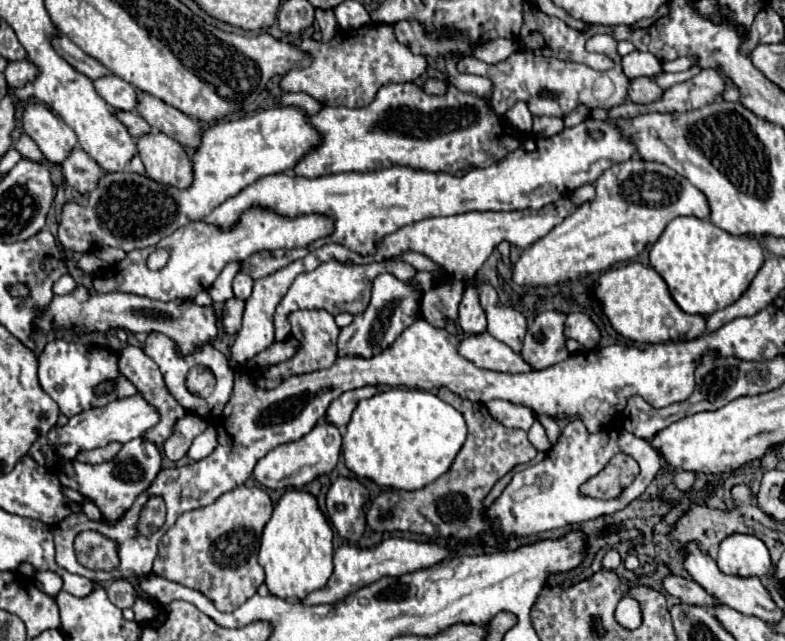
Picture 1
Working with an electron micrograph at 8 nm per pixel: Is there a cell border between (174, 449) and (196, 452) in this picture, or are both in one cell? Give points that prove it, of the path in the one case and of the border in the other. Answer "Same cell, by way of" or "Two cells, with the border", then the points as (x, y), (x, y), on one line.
Two cells, with the border (187, 456), (187, 451), (193, 444), (195, 437), (203, 433), (210, 422)

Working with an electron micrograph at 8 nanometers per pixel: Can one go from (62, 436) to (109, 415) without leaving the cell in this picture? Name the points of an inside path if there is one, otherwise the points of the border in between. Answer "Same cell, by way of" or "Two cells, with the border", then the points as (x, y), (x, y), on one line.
Same cell, by way of (65, 429), (87, 438)

